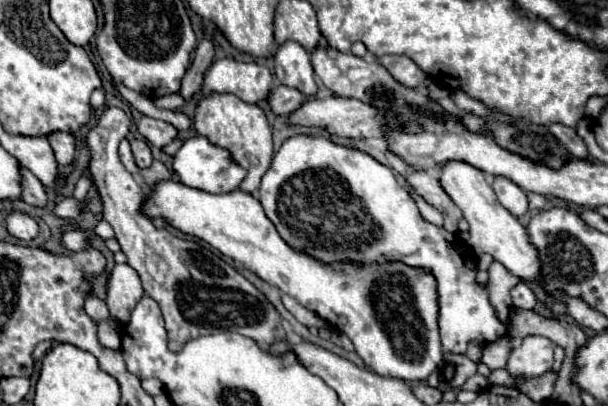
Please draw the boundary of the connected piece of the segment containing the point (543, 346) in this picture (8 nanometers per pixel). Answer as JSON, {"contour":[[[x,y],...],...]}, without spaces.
{"contour":[[[526,337],[510,355],[506,371],[514,381],[524,381],[524,377],[540,377],[550,371],[554,363],[554,345],[546,337]]]}

